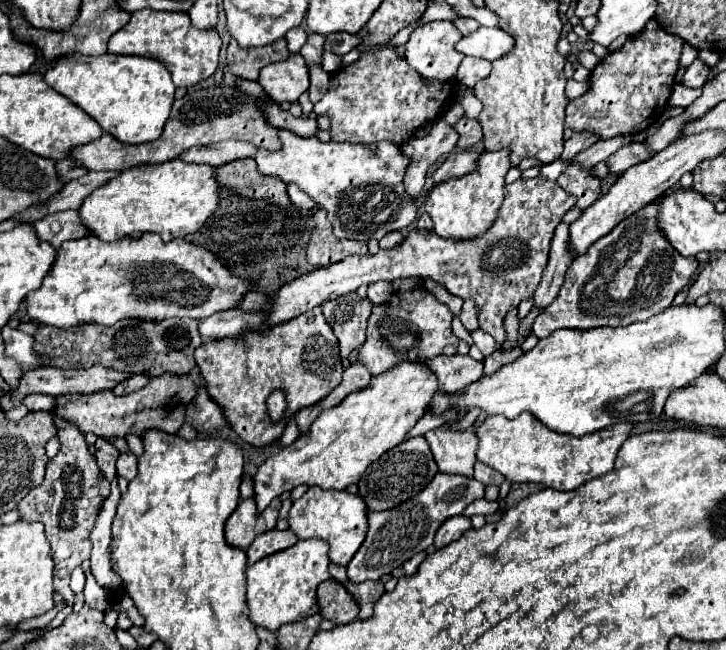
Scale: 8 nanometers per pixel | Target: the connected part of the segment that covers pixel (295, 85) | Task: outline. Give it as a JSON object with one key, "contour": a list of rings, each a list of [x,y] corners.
{"contour":[[[290,55],[282,63],[266,65],[260,71],[258,83],[266,89],[266,93],[276,103],[294,103],[302,93],[308,91],[308,67],[302,59],[302,55]]]}

